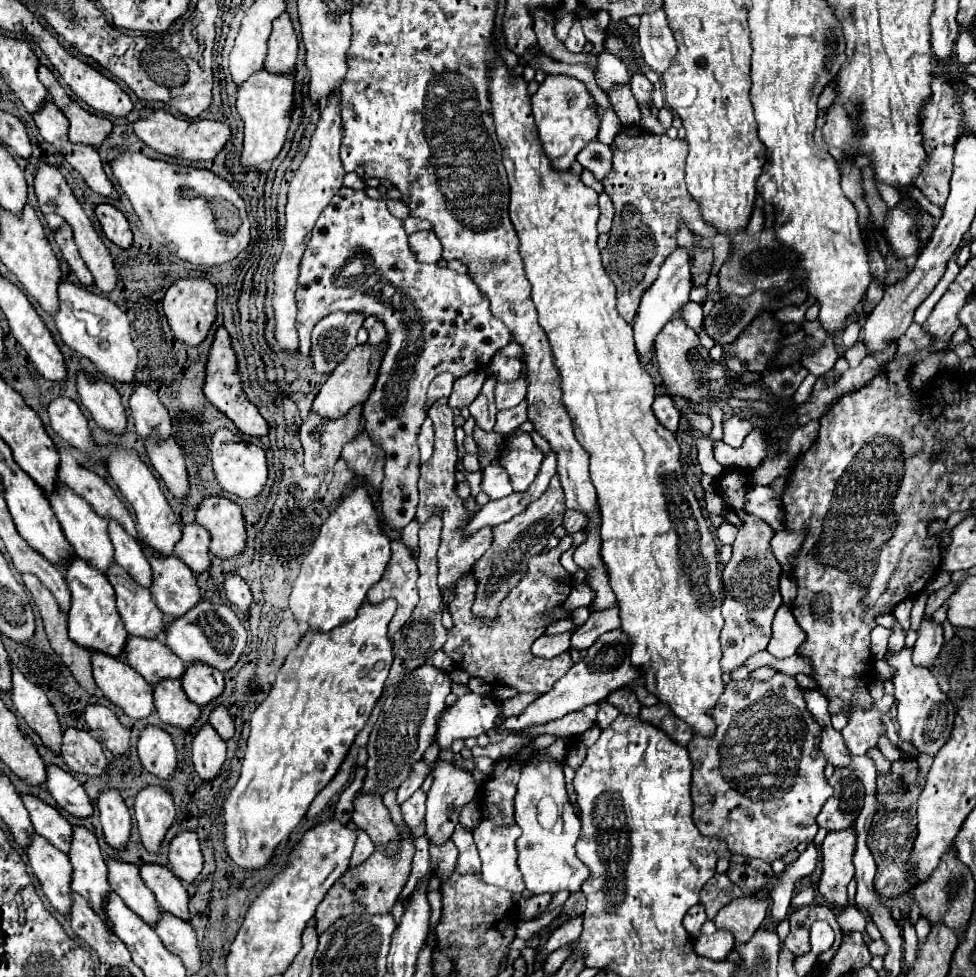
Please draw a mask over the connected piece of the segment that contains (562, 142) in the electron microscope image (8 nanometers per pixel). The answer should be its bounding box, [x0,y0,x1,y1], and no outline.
[532,75,598,171]

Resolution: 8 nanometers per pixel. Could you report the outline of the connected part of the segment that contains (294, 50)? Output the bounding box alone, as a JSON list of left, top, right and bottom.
[264,13,298,75]

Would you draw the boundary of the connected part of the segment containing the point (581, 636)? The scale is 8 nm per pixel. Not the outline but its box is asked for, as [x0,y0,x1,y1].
[570,607,620,651]

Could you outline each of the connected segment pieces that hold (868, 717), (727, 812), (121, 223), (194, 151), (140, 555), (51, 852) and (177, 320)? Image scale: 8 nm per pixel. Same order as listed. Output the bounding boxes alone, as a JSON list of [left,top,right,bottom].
[[842,695,894,755],[688,673,832,863],[94,203,132,247],[134,111,230,161],[108,519,152,587],[24,833,72,915],[162,277,216,347]]

